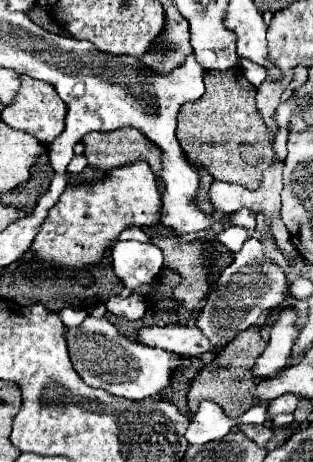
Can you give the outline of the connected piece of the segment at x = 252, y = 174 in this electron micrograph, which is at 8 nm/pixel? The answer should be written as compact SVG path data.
M241 68L227 72L205 72L205 94L197 102L187 102L179 110L177 140L191 162L203 164L215 180L233 182L247 190L259 186L263 168L273 160L267 126L255 104L255 86L247 82Z

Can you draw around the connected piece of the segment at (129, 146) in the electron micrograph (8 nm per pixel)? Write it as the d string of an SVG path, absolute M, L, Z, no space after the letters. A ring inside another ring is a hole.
M123 128L123 130L115 130L111 134L103 134L103 132L91 132L87 136L83 136L81 140L85 144L85 156L89 160L89 166L95 170L101 170L103 174L109 174L113 168L119 166L129 166L135 164L137 160L143 160L151 166L151 172L157 178L157 188L163 194L165 192L165 184L161 180L161 170L163 170L163 152L159 152L159 148L155 144L151 144L139 130L135 128Z

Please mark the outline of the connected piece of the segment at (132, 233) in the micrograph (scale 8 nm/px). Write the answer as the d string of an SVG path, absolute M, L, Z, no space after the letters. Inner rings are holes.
M129 226L129 228L125 228L125 230L123 230L123 232L117 236L117 240L137 240L139 242L150 242L151 237L143 232L141 228L137 228L137 226Z

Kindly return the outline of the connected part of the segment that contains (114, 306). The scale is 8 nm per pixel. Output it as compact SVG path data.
M131 294L127 298L123 296L111 296L105 302L107 312L127 318L127 320L141 320L145 316L145 298L139 294Z

